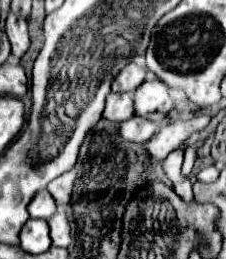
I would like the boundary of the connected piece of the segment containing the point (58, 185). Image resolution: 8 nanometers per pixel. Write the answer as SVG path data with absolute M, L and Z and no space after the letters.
M67 171L67 173L63 173L57 179L53 179L47 185L47 191L53 195L53 199L57 201L57 205L65 205L67 203L67 199L71 197L73 181L75 181L75 171Z

